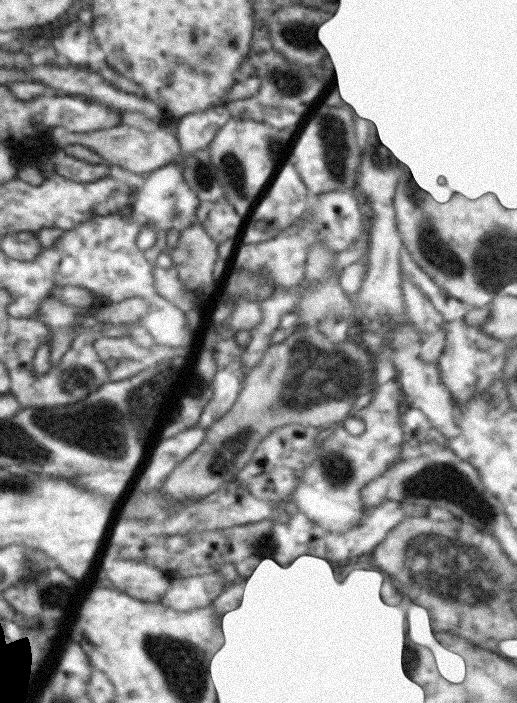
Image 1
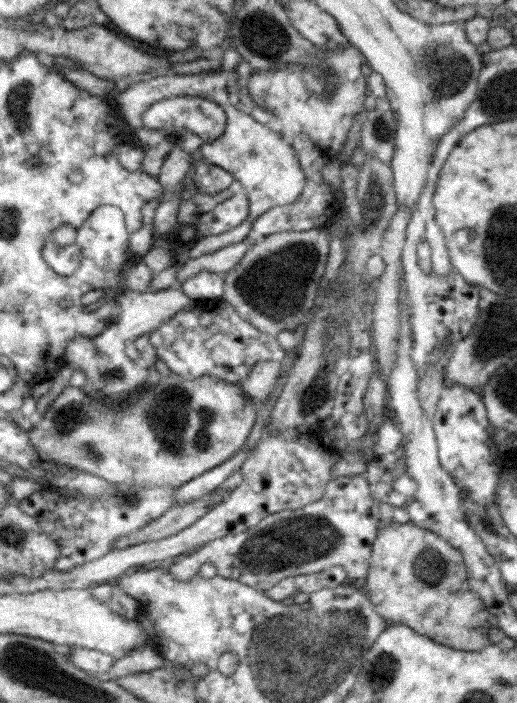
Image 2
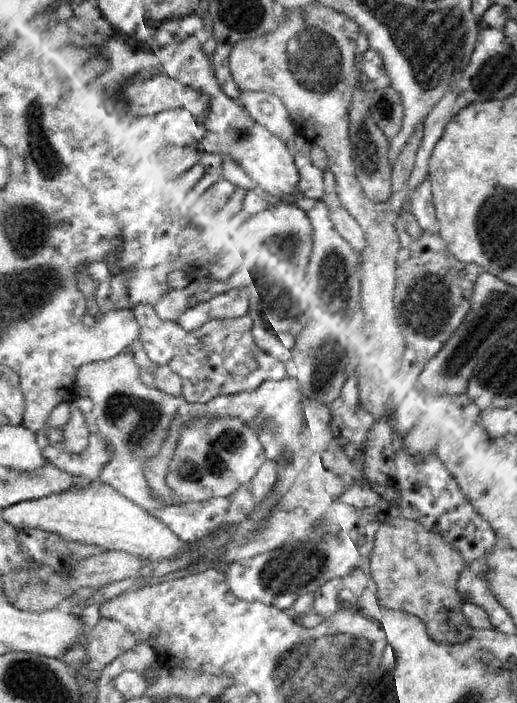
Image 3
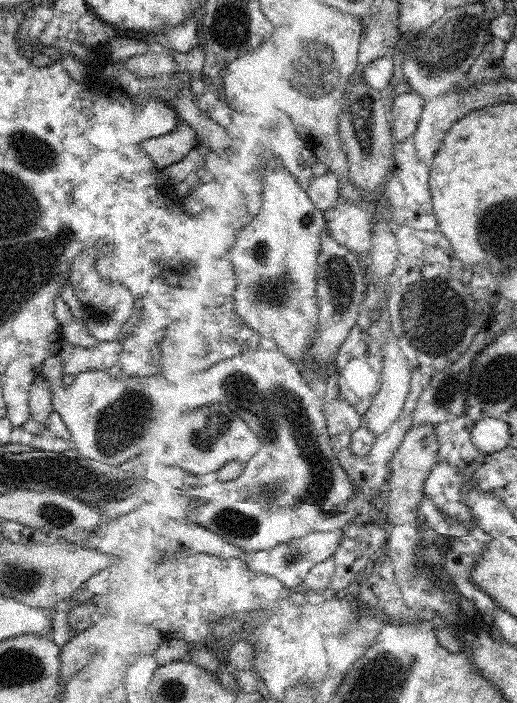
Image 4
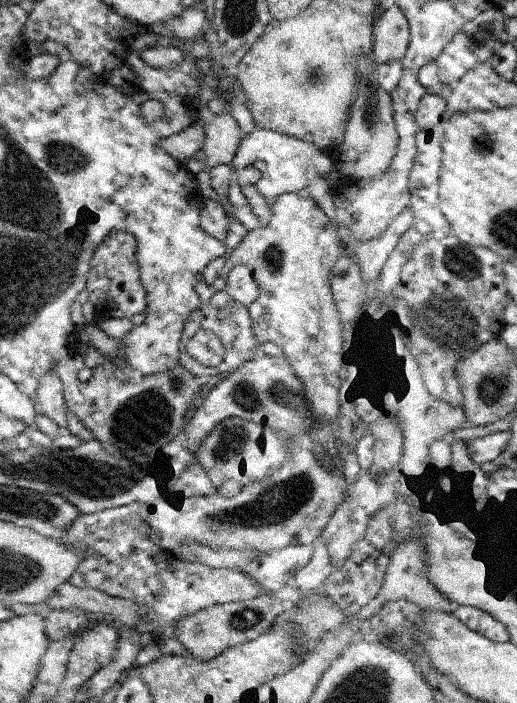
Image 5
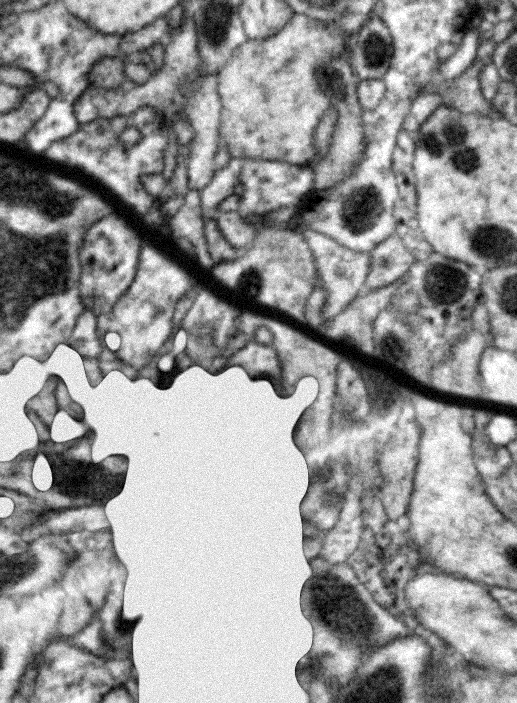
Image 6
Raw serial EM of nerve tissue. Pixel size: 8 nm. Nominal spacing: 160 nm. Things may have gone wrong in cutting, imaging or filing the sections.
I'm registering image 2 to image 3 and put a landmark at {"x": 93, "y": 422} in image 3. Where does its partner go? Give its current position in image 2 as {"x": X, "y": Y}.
{"x": 82, "y": 403}

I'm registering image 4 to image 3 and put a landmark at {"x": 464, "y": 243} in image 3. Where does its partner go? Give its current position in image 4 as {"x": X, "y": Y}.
{"x": 465, "y": 254}

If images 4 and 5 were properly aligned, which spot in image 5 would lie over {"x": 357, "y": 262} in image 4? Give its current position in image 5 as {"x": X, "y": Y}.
{"x": 367, "y": 270}

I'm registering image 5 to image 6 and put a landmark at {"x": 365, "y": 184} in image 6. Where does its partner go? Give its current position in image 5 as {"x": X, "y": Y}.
{"x": 387, "y": 165}

